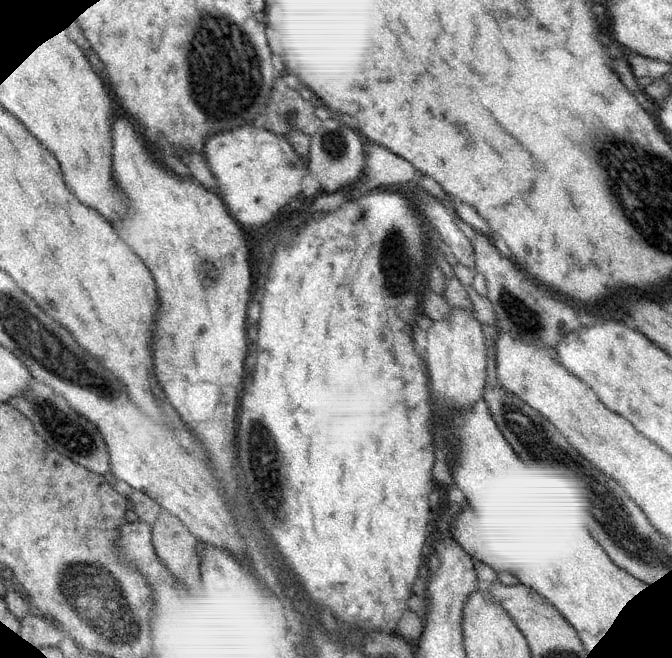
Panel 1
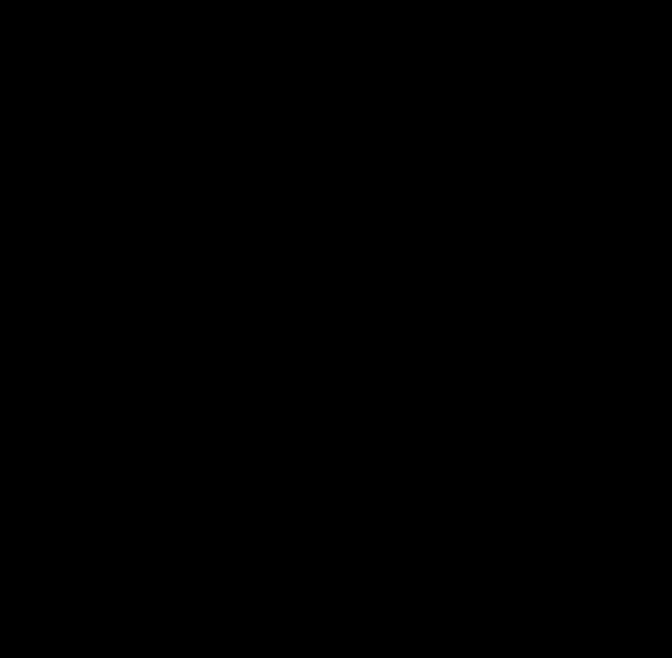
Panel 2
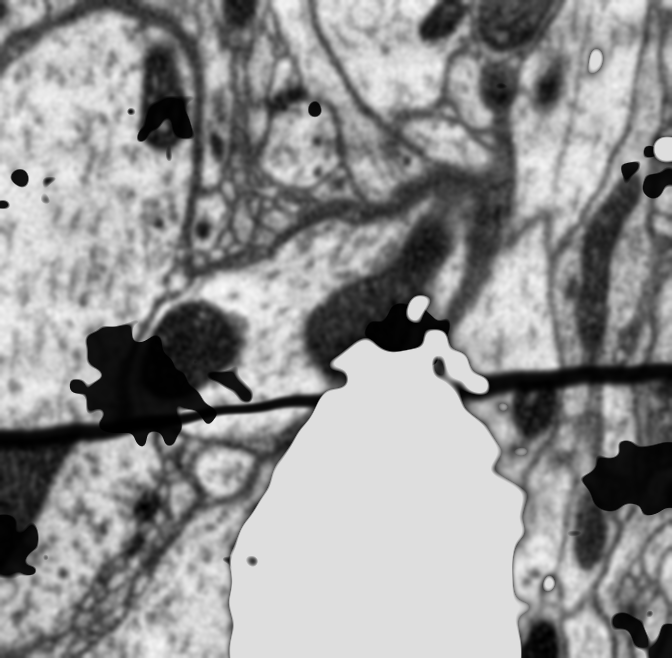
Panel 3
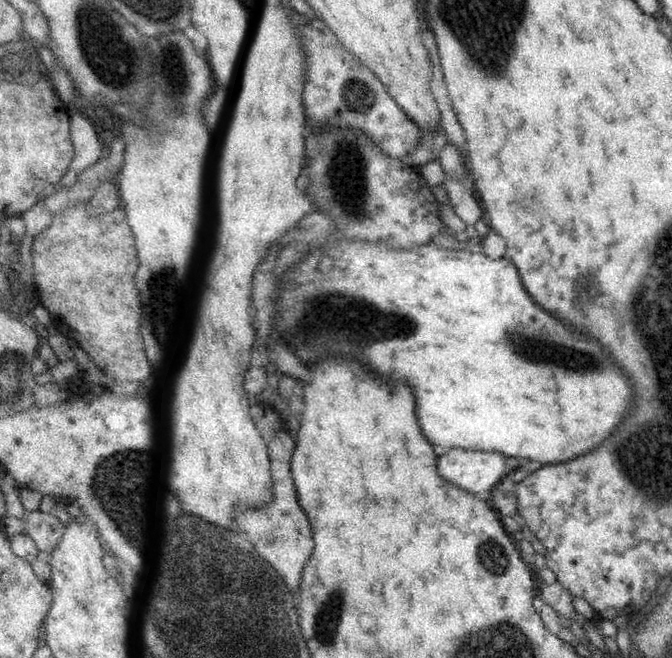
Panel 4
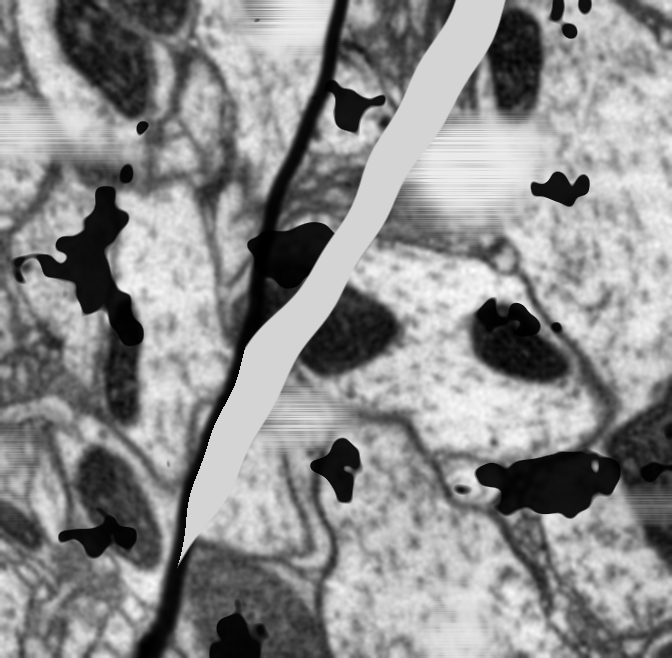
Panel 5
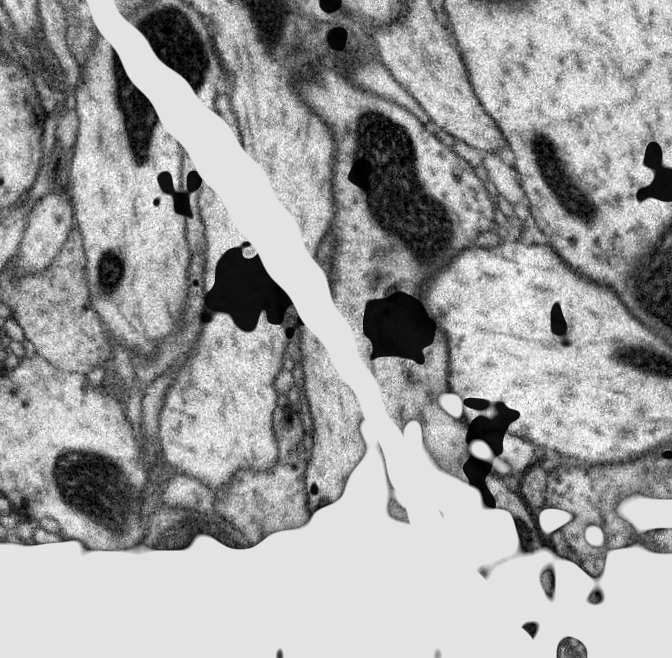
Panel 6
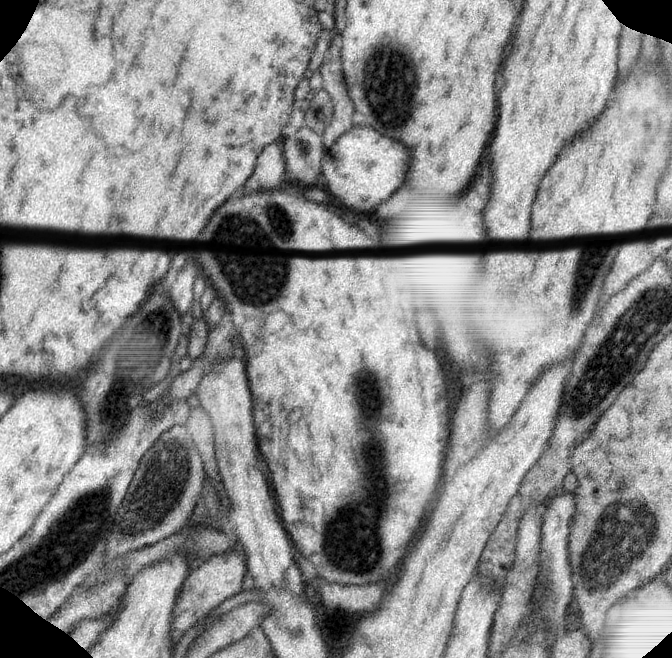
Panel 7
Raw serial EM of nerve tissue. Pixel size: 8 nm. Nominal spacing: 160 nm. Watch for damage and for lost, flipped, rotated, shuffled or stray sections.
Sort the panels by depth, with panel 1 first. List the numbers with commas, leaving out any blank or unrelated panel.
1, 7, 3, 5, 4, 6

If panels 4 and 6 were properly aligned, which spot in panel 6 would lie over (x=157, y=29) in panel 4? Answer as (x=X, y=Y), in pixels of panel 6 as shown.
(x=156, y=18)

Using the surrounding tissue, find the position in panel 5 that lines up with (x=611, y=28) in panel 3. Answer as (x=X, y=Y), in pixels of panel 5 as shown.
(x=54, y=13)

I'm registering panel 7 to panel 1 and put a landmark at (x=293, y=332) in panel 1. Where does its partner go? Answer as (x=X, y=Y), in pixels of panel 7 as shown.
(x=378, y=307)

